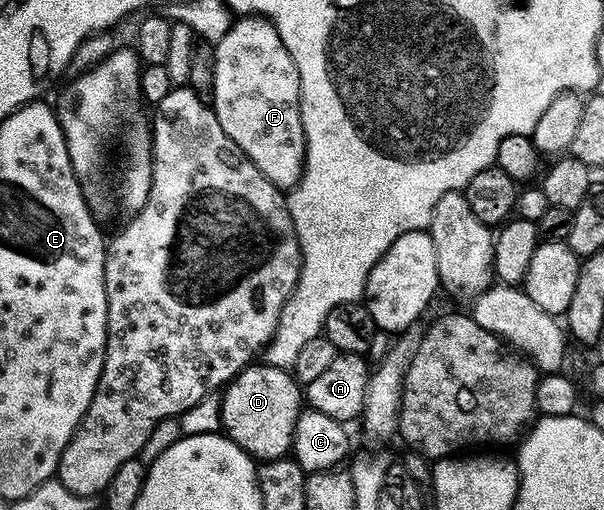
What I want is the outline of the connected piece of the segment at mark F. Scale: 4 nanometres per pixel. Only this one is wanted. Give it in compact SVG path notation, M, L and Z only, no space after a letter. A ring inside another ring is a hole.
M241 16L233 19L226 38L214 45L216 65L214 66L214 94L210 107L216 113L218 126L230 134L230 138L274 182L281 190L291 190L304 173L304 127L300 113L300 79L290 58L290 50L282 42L278 30L263 16Z

